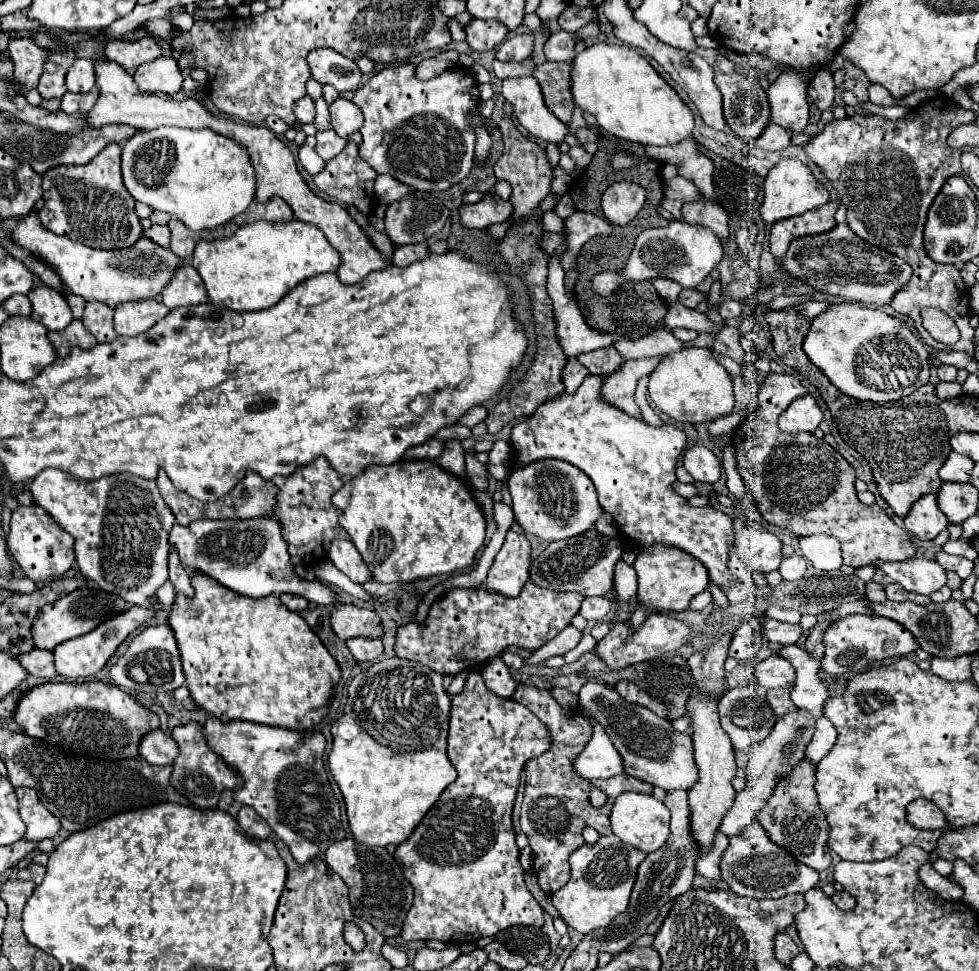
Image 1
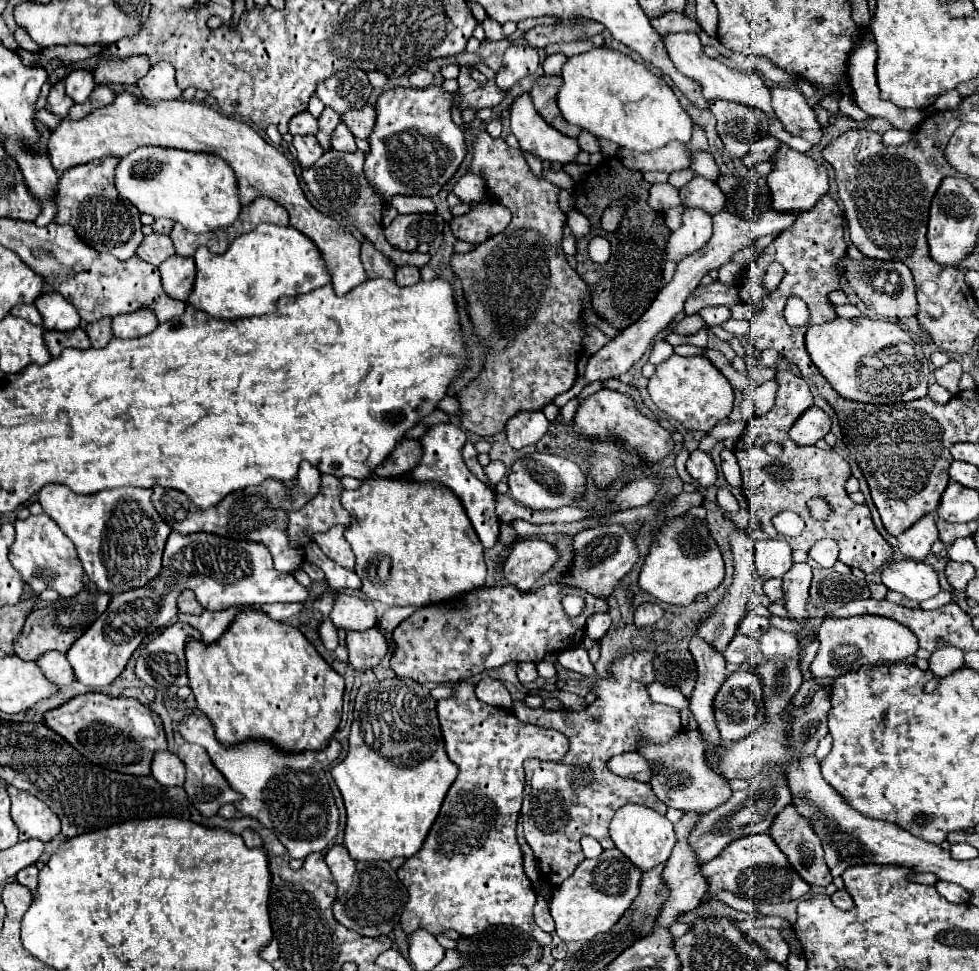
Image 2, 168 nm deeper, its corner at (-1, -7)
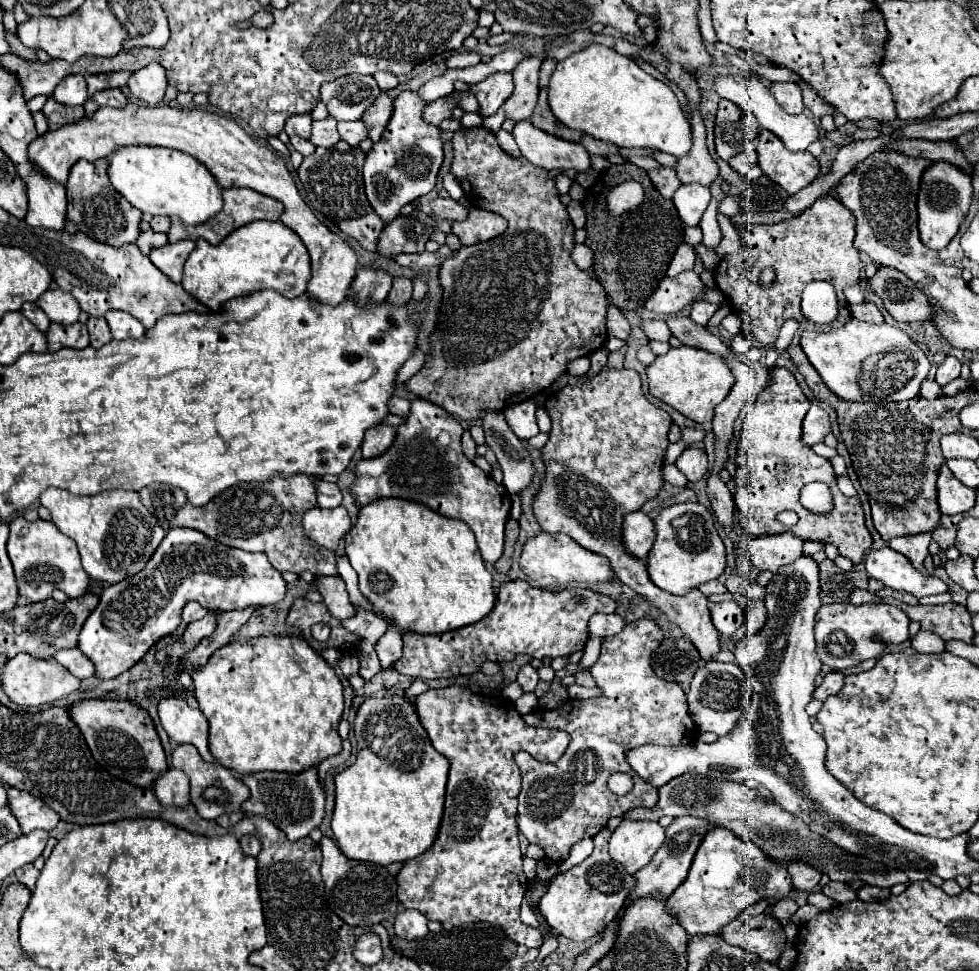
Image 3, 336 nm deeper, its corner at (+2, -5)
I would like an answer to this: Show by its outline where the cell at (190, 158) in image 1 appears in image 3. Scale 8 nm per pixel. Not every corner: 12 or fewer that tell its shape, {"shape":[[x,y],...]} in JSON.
{"shape":[[165,147],[109,155],[111,185],[141,213],[201,225],[223,189]]}

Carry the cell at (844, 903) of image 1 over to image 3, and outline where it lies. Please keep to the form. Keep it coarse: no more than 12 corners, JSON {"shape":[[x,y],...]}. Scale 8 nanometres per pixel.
{"shape":[[829,881],[821,891],[835,903],[847,903],[857,893],[847,883]]}

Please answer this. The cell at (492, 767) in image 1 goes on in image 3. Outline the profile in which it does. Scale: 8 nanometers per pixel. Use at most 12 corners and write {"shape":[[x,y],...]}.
{"shape":[[465,685],[415,707],[451,763],[433,845],[397,899],[487,921],[529,949],[513,755],[557,761],[569,733]]}

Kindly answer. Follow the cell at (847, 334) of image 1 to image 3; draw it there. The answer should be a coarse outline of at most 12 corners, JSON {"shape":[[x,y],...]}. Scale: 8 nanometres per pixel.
{"shape":[[851,319],[801,347],[845,401],[913,399],[931,367],[909,335]]}

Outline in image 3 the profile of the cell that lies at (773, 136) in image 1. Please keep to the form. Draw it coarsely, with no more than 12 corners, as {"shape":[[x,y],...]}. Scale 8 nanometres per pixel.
{"shape":[[755,141],[745,145],[729,165],[745,177],[757,165]]}

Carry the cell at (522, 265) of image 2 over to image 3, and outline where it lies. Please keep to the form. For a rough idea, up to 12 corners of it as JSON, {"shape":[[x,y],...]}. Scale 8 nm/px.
{"shape":[[485,127],[451,173],[499,237],[443,261],[405,385],[463,421],[607,341],[547,171]]}

